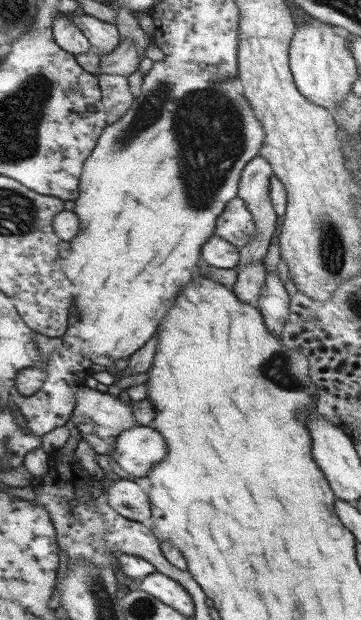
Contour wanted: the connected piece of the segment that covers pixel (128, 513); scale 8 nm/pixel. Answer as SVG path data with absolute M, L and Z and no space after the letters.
M121 479L105 487L108 502L121 516L142 523L152 518L152 503L149 494L131 480Z

